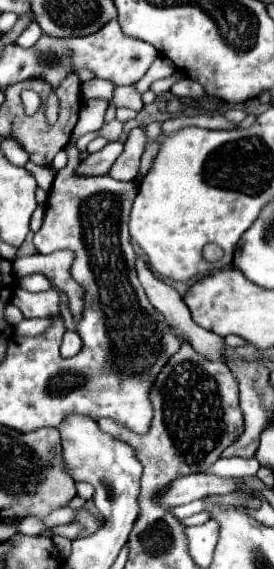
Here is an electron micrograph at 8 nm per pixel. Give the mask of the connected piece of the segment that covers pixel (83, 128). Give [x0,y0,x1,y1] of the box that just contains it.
[70,99,106,143]

